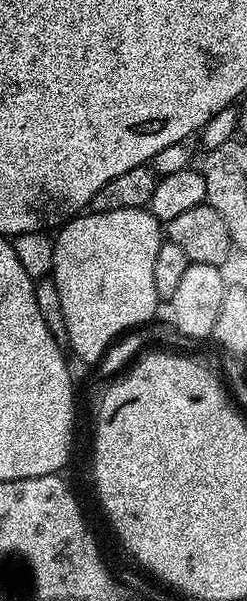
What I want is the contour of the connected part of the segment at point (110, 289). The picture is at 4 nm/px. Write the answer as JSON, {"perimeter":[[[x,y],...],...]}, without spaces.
{"perimeter":[[[143,207],[116,209],[114,212],[81,213],[65,222],[55,232],[53,242],[53,265],[50,277],[58,285],[58,297],[62,297],[62,317],[66,317],[66,347],[69,352],[73,351],[84,363],[99,364],[104,352],[121,338],[125,333],[131,332],[139,323],[144,323],[156,311],[158,296],[154,289],[154,257],[158,257],[158,249],[162,242],[162,224],[160,220],[152,216],[151,211]]]}

